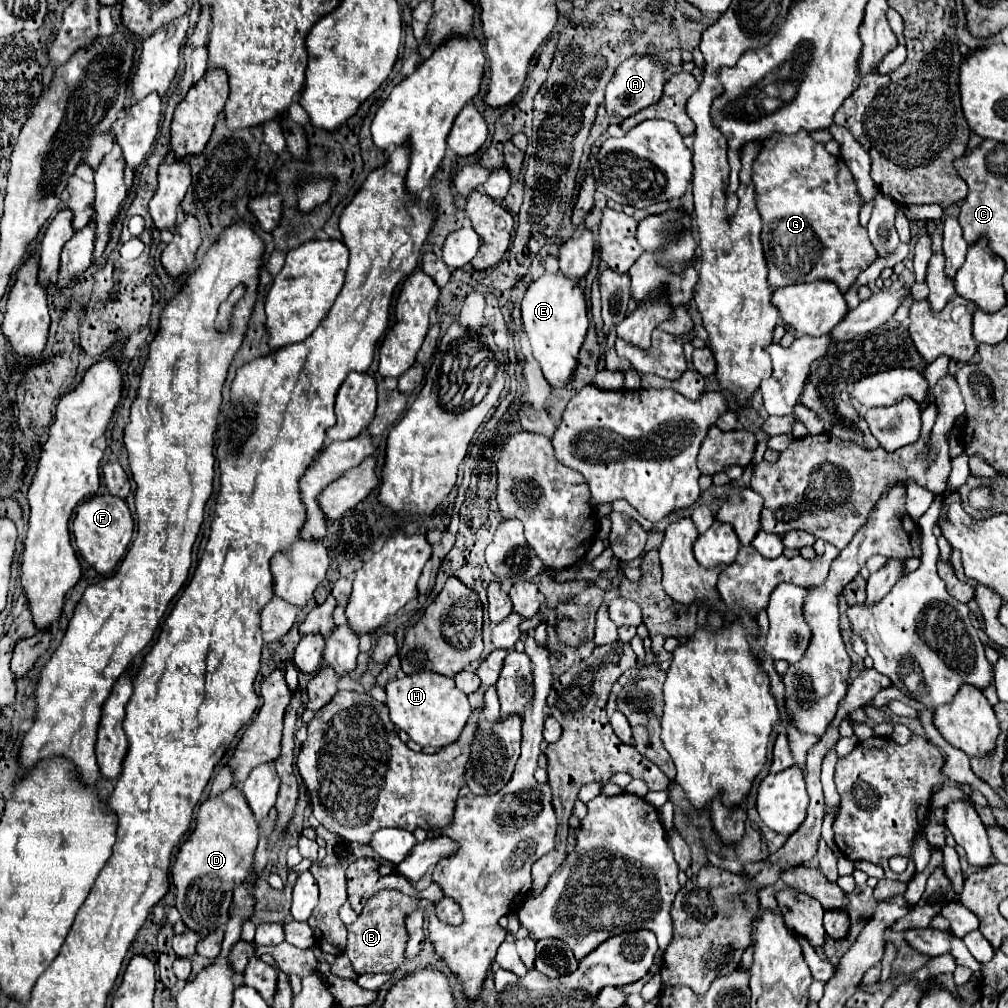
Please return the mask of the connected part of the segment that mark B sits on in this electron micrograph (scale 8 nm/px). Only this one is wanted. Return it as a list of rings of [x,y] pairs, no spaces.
[[[381,890],[376,893],[362,909],[360,917],[348,925],[348,945],[344,955],[352,961],[356,975],[362,973],[394,973],[394,969],[402,963],[406,943],[408,943],[408,929],[406,917],[416,911],[418,907],[416,897],[408,897],[398,890]]]

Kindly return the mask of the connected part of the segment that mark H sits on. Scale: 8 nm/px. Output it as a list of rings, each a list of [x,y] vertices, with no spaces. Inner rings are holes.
[[[420,671],[406,675],[402,679],[388,681],[386,705],[390,709],[390,719],[398,729],[406,731],[414,743],[422,747],[432,745],[436,749],[456,741],[472,713],[468,697],[456,689],[454,681],[432,671]]]

